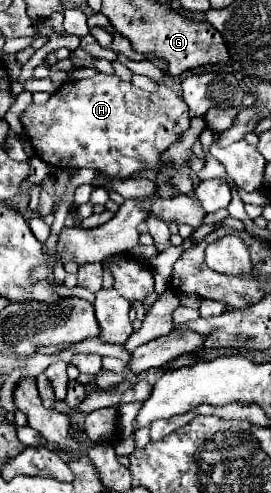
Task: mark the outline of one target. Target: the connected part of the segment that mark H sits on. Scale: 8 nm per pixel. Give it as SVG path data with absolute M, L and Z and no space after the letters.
M96 73L92 79L62 83L46 105L30 105L20 121L44 163L56 169L90 167L108 177L132 177L142 169L158 169L160 153L190 125L190 115L188 105L170 85L160 83L150 97L142 97L116 73Z

